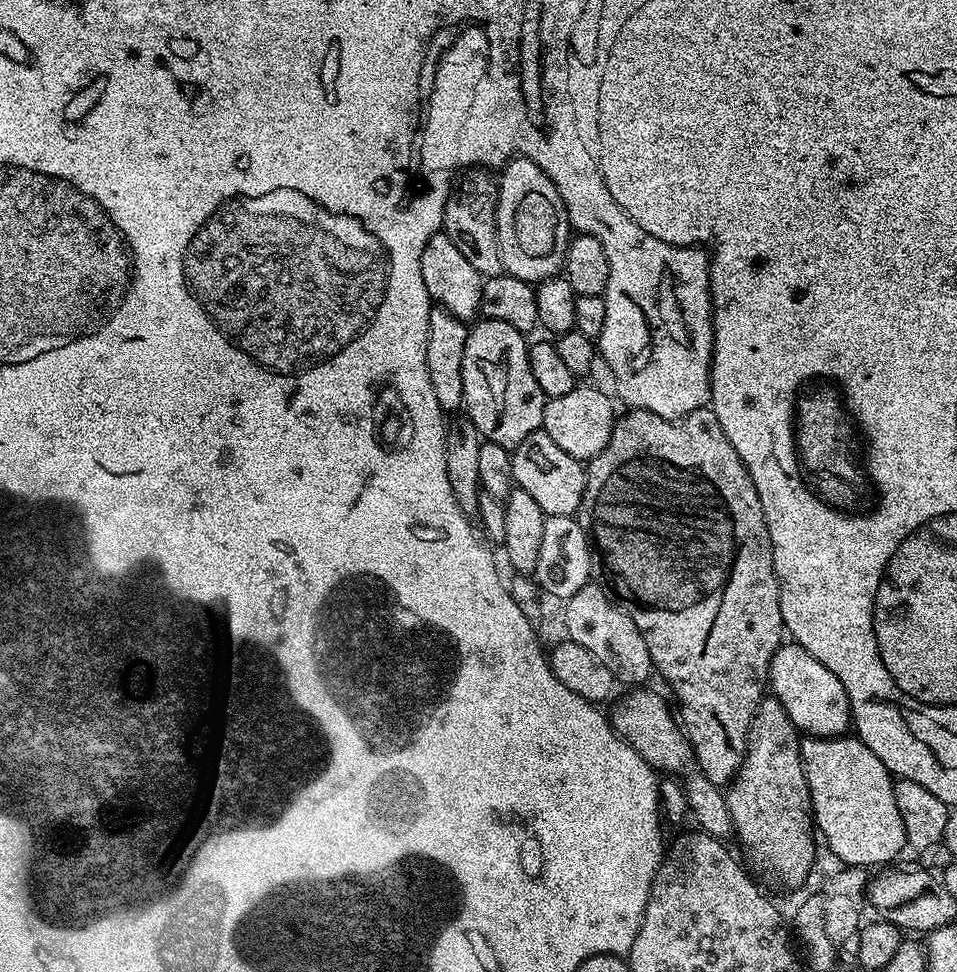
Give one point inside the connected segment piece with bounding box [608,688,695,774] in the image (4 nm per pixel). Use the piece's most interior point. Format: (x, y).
(644, 720)

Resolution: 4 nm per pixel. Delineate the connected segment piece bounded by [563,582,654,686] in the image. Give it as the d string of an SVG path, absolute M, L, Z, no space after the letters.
M589 582L582 586L582 590L571 596L563 608L567 639L578 642L578 646L586 646L586 650L590 650L590 654L594 654L594 658L598 658L621 685L644 686L649 683L647 680L654 676L654 669L650 650L646 650L646 638L642 638L638 626L630 622L617 604L613 604L599 584Z

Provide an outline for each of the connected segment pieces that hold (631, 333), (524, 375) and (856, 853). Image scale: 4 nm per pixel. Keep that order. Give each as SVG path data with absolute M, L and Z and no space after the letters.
M641 230L636 236L634 236L634 242L630 246L608 246L606 250L606 262L611 262L611 260L616 260L616 268L610 268L610 282L606 286L604 291L604 301L606 302L606 326L602 326L602 334L598 338L598 352L604 360L608 363L608 368L612 371L612 376L616 379L616 392L615 395L618 397L620 395L620 400L629 409L641 408L642 410L650 410L650 414L658 414L662 418L667 420L679 420L680 417L690 414L694 410L705 407L710 400L710 369L712 367L712 294L708 291L708 266L710 263L710 256L703 247L700 246L677 246L674 244L667 244L662 242L658 238L654 238L654 234L646 234L646 230Z
M480 318L469 327L466 354L462 354L463 411L487 443L509 450L544 426L546 397L534 379L534 370L530 370L530 344L524 340L525 333L514 330L514 326Z
M845 734L842 736L809 736L805 735L803 739L800 741L800 757L802 758L802 762L804 763L804 773L806 774L806 782L808 783L808 789L810 790L810 798L812 799L812 814L814 817L814 828L817 833L822 837L824 835L824 840L826 843L828 843L828 848L830 851L833 852L834 855L837 856L838 859L841 861L839 862L841 865L844 866L851 866L854 868L862 868L865 870L871 869L871 864L884 864L880 866L888 866L891 864L888 864L891 862L892 859L895 858L896 855L899 854L900 851L905 851L908 839L906 838L906 830L902 826L902 814L898 814L898 802L894 802L894 777L892 773L888 772L886 770L886 766L882 766L882 762L878 758L878 754L874 754L874 750L870 750L870 746L866 746L865 744L862 743L859 738L857 738L855 735L852 734Z

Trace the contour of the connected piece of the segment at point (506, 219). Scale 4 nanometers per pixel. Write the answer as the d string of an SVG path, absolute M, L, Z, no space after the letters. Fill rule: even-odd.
M524 156L509 160L499 173L496 189L496 225L498 250L502 254L504 272L507 275L529 282L549 280L552 276L561 275L570 239L568 210L564 207L563 198L558 194L556 184L550 182L548 175L537 164Z

